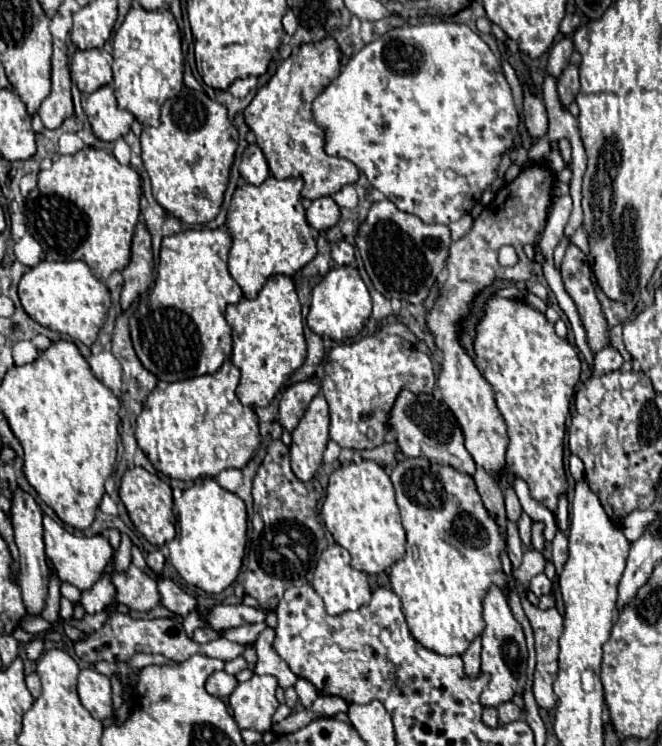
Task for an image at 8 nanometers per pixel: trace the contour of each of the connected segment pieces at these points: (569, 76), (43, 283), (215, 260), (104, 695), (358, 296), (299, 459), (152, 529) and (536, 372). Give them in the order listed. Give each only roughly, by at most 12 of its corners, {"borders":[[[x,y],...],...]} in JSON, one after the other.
{"borders":[[[578,68],[558,78],[560,102],[568,108],[580,90]],[[80,262],[28,268],[18,286],[38,324],[92,346],[110,292]],[[226,230],[162,238],[134,350],[158,380],[216,372],[244,297]],[[94,668],[80,670],[77,693],[98,720],[110,718],[112,688]],[[332,268],[312,290],[306,324],[358,336],[372,298],[358,270]],[[316,394],[292,432],[290,458],[298,480],[322,466],[330,410]],[[144,468],[120,484],[134,526],[150,544],[176,536],[172,490]],[[494,296],[474,350],[506,464],[556,510],[578,352]]]}

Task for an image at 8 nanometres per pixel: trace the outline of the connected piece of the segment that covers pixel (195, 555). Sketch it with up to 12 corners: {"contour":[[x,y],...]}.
{"contour":[[204,478],[174,504],[170,562],[210,594],[236,580],[244,502]]}

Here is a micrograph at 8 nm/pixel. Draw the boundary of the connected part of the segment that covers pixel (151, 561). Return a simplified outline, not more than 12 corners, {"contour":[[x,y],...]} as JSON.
{"contour":[[161,551],[147,555],[147,565],[162,574],[165,558]]}

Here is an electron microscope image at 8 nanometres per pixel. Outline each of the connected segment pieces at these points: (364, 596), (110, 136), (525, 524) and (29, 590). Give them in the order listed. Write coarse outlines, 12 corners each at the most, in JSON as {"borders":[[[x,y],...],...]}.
{"borders":[[[328,546],[312,588],[338,616],[370,602],[368,576]],[[112,86],[84,96],[92,132],[114,142],[134,116],[118,108]],[[522,511],[518,532],[523,545],[530,546],[532,519]],[[16,488],[12,526],[30,616],[48,596],[42,510]]]}

